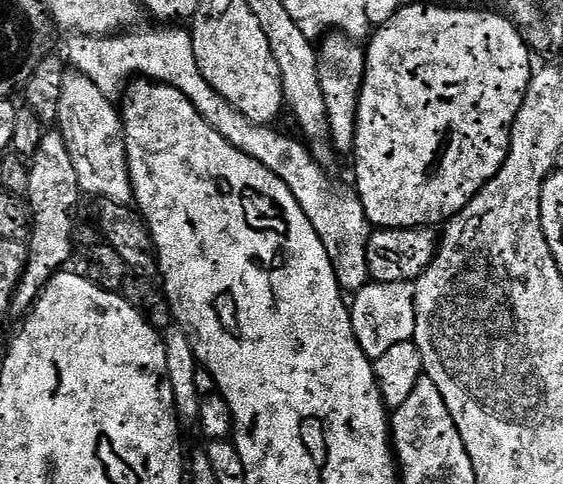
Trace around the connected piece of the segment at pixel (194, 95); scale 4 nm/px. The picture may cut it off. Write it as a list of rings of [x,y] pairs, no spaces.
[[[166,26],[163,27],[166,29],[160,32],[134,32],[138,30],[126,30],[121,34],[108,36],[84,36],[78,34],[73,37],[74,41],[70,44],[70,58],[68,57],[68,60],[70,64],[71,62],[74,63],[71,64],[73,71],[84,74],[84,78],[92,78],[92,82],[96,82],[97,88],[109,100],[117,101],[123,95],[126,85],[135,78],[153,80],[180,90],[180,94],[184,94],[184,98],[188,98],[188,102],[192,102],[192,106],[196,106],[199,114],[229,144],[236,146],[236,150],[248,154],[248,158],[256,158],[256,162],[260,162],[260,166],[272,170],[272,174],[276,174],[276,178],[280,178],[284,182],[284,186],[288,186],[288,190],[292,190],[296,202],[300,202],[300,210],[304,210],[304,214],[308,214],[316,234],[320,234],[320,242],[324,242],[324,250],[328,250],[328,258],[332,262],[334,273],[338,279],[338,284],[342,287],[343,293],[353,294],[361,290],[370,280],[366,251],[368,250],[372,225],[370,219],[366,217],[362,199],[358,196],[357,191],[353,187],[348,189],[334,188],[333,182],[326,177],[325,172],[327,171],[323,168],[323,165],[314,159],[307,145],[301,139],[295,138],[293,140],[292,137],[285,136],[282,132],[277,132],[277,127],[256,124],[248,118],[244,118],[244,114],[240,114],[240,110],[236,110],[225,98],[220,94],[216,94],[216,90],[212,90],[212,86],[206,81],[204,74],[200,74],[200,66],[196,62],[193,35],[187,29],[185,32],[184,29],[178,27],[182,26]]]

